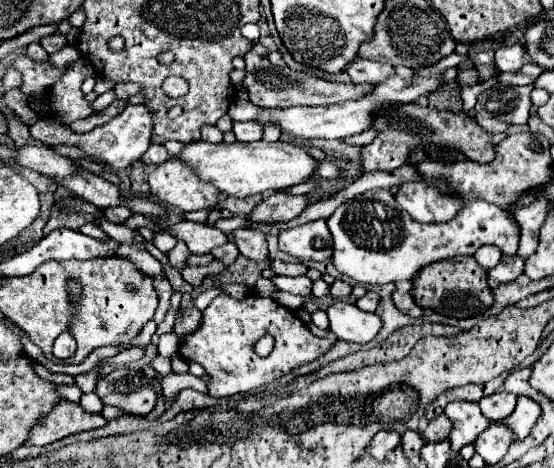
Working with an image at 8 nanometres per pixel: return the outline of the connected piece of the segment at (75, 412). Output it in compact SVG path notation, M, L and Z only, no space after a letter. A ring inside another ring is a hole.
M57 401L57 405L41 417L29 431L29 443L33 445L49 445L67 435L103 427L107 421L103 415L85 413L77 403L71 401Z

